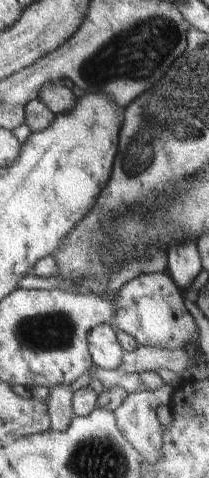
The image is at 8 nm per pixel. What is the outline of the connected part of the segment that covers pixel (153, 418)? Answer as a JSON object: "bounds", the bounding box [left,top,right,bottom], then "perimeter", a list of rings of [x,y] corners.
{"bounds":[116,390,163,462],"perimeter":[[[151,390],[128,394],[116,409],[117,419],[132,444],[142,450],[150,462],[163,456],[163,425],[158,420],[158,400]]]}

